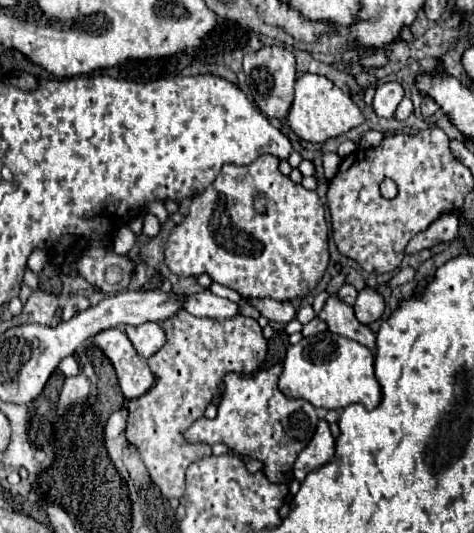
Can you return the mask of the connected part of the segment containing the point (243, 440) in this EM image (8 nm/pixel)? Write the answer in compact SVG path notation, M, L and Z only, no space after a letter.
M281 364L271 368L259 370L255 374L243 376L229 372L223 376L225 392L219 402L219 414L213 420L201 418L197 420L187 432L185 438L189 442L205 442L215 444L223 442L229 446L233 454L263 460L263 472L271 482L285 482L283 472L293 468L297 454L309 444L311 436L315 434L319 412L313 404L299 398L287 398L279 388L277 380L283 372Z

